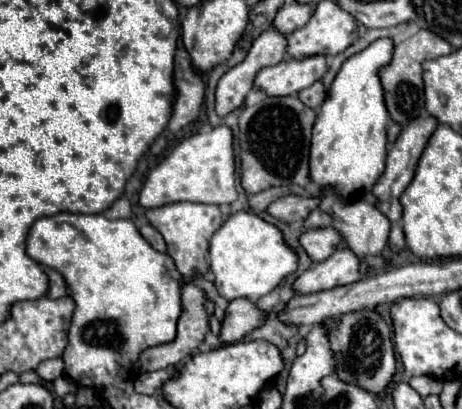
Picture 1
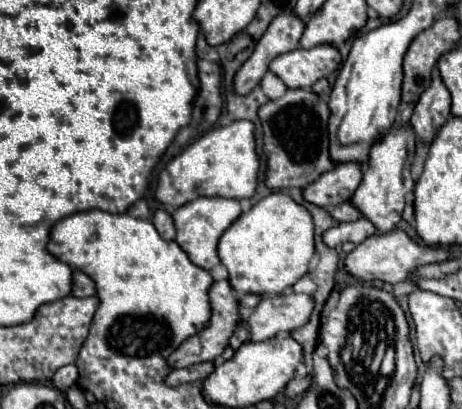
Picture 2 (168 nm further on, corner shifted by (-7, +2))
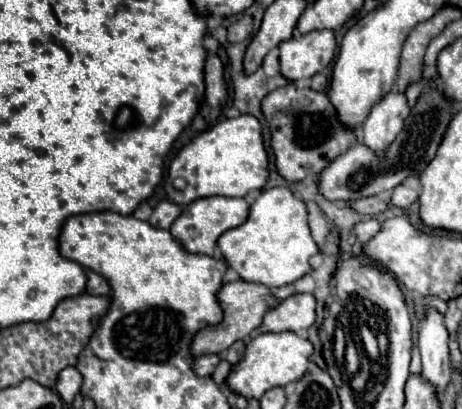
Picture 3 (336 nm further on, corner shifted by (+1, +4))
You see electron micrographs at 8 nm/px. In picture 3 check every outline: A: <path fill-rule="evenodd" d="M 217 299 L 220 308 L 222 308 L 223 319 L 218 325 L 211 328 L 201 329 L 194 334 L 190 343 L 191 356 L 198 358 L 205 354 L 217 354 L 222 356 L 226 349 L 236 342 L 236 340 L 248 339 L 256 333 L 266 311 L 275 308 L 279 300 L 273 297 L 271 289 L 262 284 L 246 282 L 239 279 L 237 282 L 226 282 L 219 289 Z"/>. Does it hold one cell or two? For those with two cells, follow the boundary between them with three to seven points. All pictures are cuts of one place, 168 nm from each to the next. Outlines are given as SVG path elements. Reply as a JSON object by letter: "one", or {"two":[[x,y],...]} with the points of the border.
{"A":"one"}

